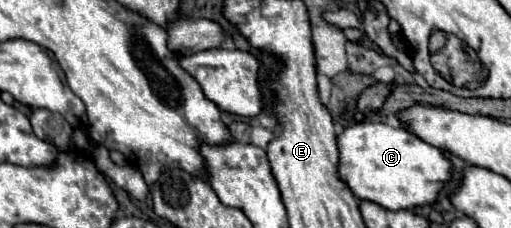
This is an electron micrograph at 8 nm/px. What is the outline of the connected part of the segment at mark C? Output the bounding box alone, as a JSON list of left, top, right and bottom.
[337,121,451,211]

